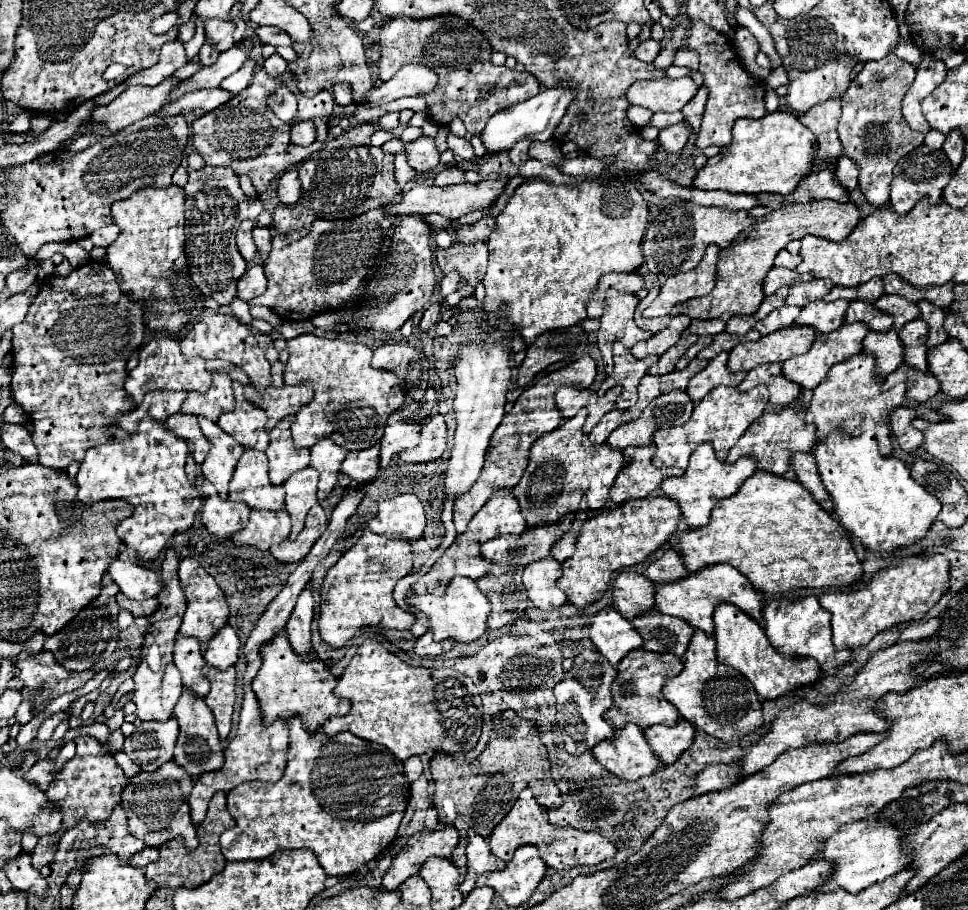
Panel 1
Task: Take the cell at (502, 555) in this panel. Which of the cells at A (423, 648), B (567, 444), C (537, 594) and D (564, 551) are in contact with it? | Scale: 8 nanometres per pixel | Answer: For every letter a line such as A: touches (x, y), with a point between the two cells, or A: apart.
A: apart
B: touches (552, 522)
C: touches (536, 560)
D: touches (563, 535)

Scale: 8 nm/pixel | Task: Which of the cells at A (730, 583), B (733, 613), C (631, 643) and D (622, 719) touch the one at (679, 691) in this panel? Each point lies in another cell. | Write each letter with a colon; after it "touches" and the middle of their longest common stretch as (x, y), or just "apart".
A: touches (704, 632)
B: touches (737, 670)
C: apart
D: touches (665, 696)

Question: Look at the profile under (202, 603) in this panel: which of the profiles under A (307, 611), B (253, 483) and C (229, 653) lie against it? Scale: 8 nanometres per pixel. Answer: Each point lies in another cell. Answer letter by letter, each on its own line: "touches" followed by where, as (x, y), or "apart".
A: apart
B: apart
C: touches (212, 636)

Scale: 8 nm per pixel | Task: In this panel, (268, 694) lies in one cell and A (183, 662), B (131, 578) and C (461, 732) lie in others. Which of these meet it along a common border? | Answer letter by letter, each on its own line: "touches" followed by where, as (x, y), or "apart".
A: apart
B: apart
C: touches (338, 697)

